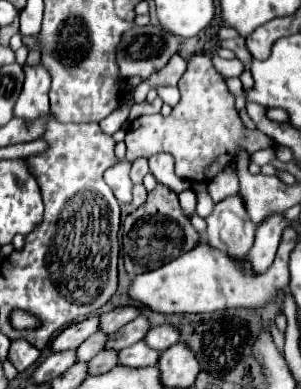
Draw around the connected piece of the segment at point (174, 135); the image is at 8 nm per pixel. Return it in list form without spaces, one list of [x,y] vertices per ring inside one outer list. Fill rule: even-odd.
[[[197,54],[189,60],[187,72],[179,80],[180,100],[169,116],[151,114],[141,116],[131,122],[125,144],[127,144],[127,160],[133,158],[149,158],[157,152],[167,152],[175,158],[175,172],[185,180],[207,182],[221,168],[231,164],[237,156],[237,150],[243,146],[249,154],[259,148],[269,148],[273,140],[259,130],[251,132],[243,126],[237,110],[235,96],[229,92],[225,80],[215,72],[211,58],[207,54]]]

